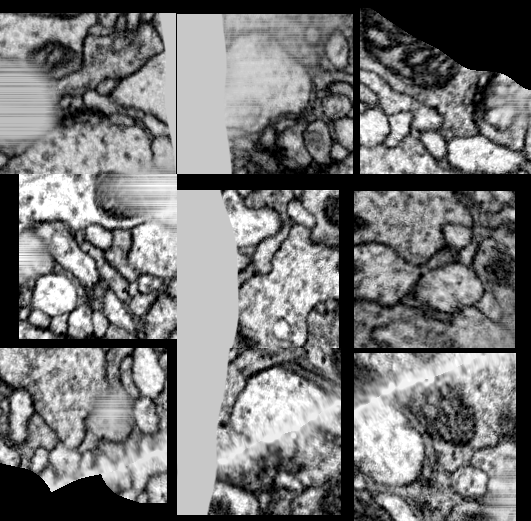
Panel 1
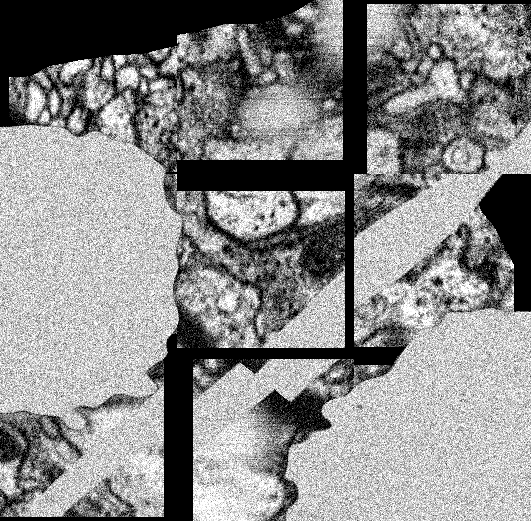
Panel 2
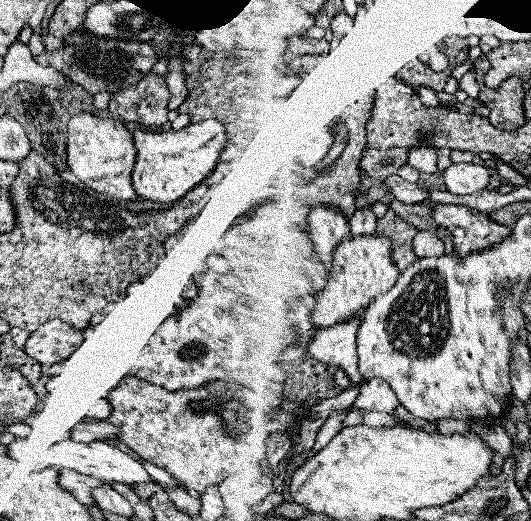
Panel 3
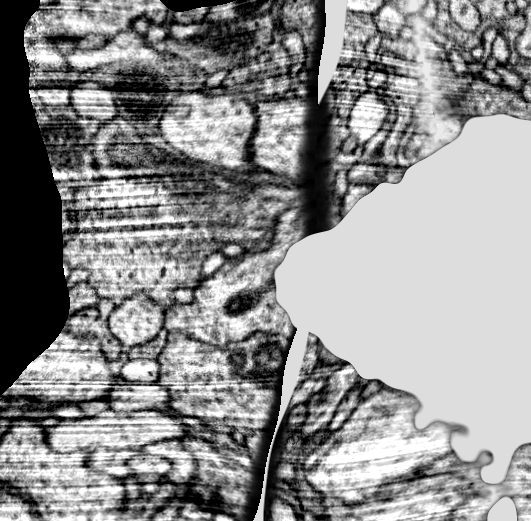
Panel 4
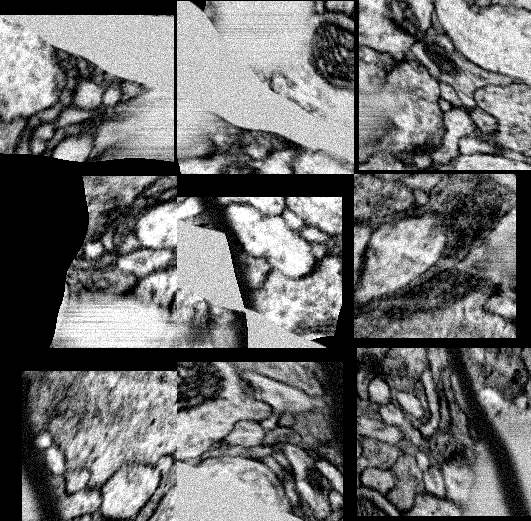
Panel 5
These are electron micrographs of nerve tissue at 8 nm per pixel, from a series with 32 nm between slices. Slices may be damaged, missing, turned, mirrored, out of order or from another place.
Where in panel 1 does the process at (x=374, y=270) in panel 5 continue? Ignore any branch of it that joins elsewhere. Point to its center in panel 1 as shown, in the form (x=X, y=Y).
(x=381, y=444)

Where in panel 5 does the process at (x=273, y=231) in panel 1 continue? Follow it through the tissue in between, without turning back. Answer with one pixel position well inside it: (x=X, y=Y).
(x=282, y=396)

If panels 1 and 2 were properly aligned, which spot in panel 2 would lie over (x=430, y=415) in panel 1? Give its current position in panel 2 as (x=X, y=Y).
(x=365, y=200)

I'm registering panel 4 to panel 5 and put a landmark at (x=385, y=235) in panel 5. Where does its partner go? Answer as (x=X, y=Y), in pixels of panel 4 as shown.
(x=240, y=114)

